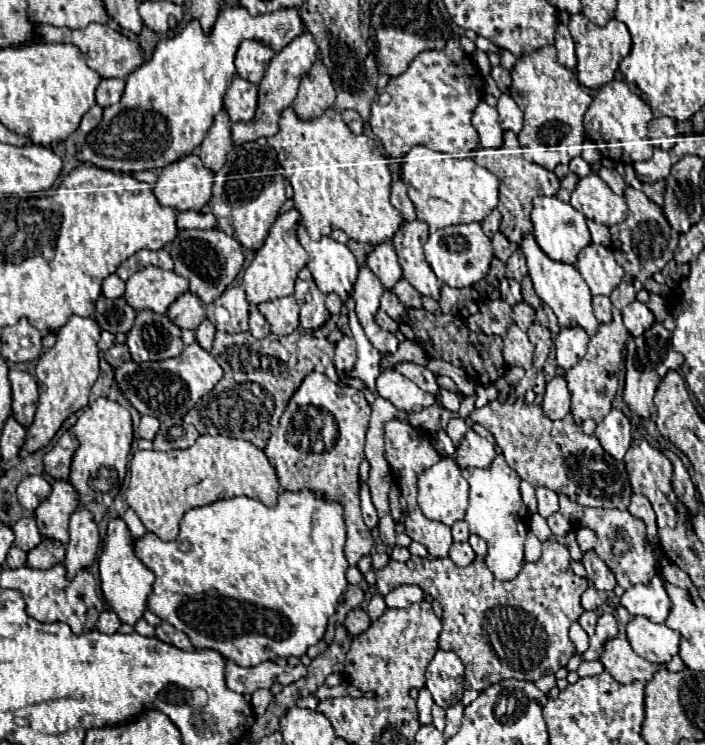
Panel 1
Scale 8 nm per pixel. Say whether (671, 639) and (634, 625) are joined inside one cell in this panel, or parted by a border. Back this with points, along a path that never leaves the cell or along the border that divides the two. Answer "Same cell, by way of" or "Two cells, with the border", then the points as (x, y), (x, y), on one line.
Same cell, by way of (656, 643)

